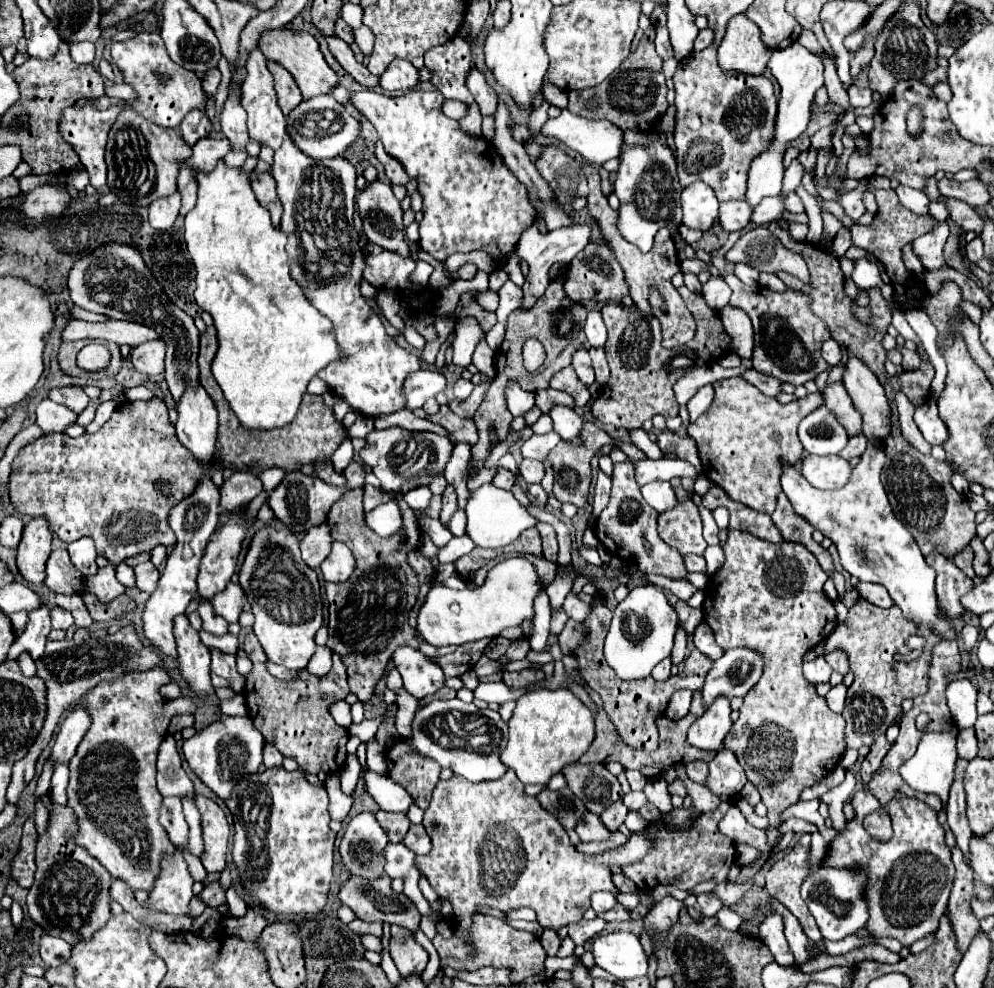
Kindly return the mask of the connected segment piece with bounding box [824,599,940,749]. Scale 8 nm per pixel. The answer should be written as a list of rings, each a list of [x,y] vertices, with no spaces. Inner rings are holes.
[[[858,601],[850,607],[848,617],[840,623],[834,633],[826,639],[824,653],[842,649],[850,661],[850,671],[854,673],[854,683],[848,687],[844,719],[846,719],[846,743],[848,747],[860,749],[862,745],[872,745],[876,735],[886,733],[886,729],[896,721],[902,711],[904,699],[914,699],[928,691],[928,671],[934,645],[940,643],[934,629],[928,625],[916,625],[902,617],[902,611],[894,605],[890,609],[878,609],[868,601]],[[924,635],[926,637],[926,653],[916,661],[896,661],[896,649],[910,637]]]

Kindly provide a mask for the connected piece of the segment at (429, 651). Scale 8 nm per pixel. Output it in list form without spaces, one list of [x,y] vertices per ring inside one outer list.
[[[420,643],[420,651],[426,655],[426,657],[442,657],[446,653],[452,653],[456,651],[456,647],[430,647],[428,643]]]

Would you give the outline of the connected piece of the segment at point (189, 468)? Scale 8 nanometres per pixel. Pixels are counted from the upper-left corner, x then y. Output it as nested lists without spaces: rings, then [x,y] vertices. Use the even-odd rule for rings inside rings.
[[[152,397],[148,401],[122,403],[96,433],[84,433],[76,439],[68,437],[66,433],[50,433],[22,447],[12,461],[10,501],[22,515],[44,515],[50,523],[50,529],[54,529],[54,533],[64,543],[72,543],[80,537],[92,537],[98,555],[106,557],[112,565],[118,565],[126,557],[152,551],[156,545],[174,547],[176,533],[170,529],[168,515],[176,503],[194,493],[198,481],[202,481],[206,473],[208,471],[202,469],[194,455],[184,445],[180,445],[174,433],[174,425],[168,419],[164,401]],[[158,467],[164,471],[164,497],[150,497],[148,493],[152,493],[152,485],[150,479],[146,479],[146,471],[158,471]],[[140,469],[144,469],[144,497],[134,497],[136,487],[130,487],[130,479],[140,477]]]

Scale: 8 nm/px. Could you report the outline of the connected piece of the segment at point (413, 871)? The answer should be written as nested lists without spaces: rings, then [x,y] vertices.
[[[390,843],[386,849],[386,875],[390,879],[404,881],[404,894],[416,905],[422,915],[430,916],[435,923],[442,920],[441,915],[434,915],[429,902],[424,898],[418,879],[420,871],[416,867],[416,855],[406,849],[406,845]]]

